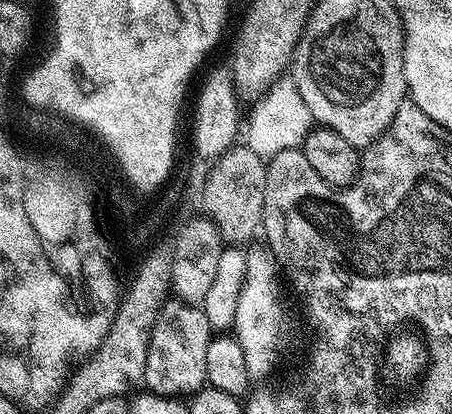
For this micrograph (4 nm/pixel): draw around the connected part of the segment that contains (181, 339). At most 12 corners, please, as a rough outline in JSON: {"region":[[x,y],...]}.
{"region":[[164,301],[144,389],[196,394],[215,331],[200,305]]}

